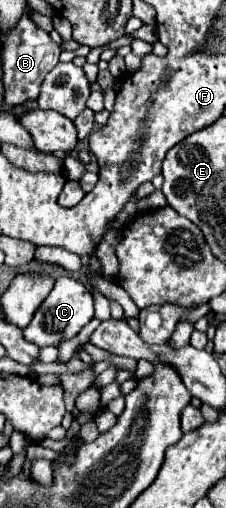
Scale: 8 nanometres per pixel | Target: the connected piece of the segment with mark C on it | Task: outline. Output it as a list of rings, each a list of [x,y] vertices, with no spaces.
[[[58,277],[54,289],[50,291],[50,295],[44,299],[44,303],[38,307],[38,311],[34,313],[34,319],[30,321],[30,325],[24,329],[24,337],[38,345],[38,347],[46,347],[46,345],[58,345],[64,339],[72,339],[74,335],[78,335],[78,331],[94,317],[94,301],[92,295],[88,291],[86,285],[82,285],[78,279],[74,277]]]

